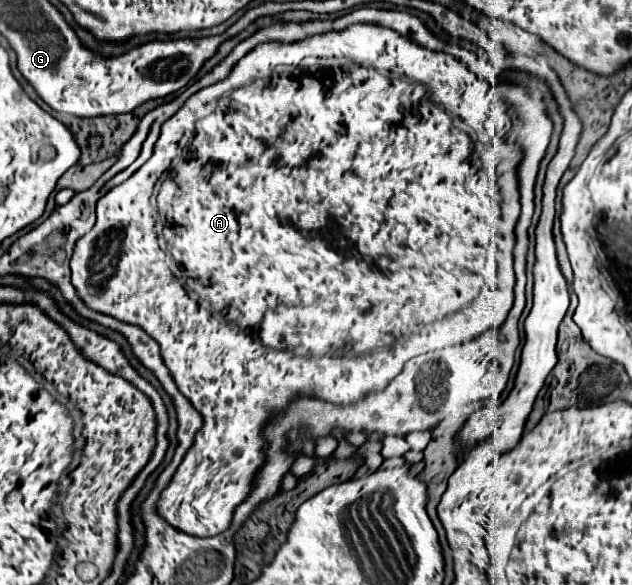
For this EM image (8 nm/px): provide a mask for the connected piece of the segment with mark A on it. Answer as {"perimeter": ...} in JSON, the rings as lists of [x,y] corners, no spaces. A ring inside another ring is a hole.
{"perimeter":[[[355,24],[355,26],[349,26],[349,28],[345,28],[345,32],[335,32],[335,34],[321,34],[321,36],[313,36],[313,38],[311,38],[311,40],[305,40],[305,42],[299,42],[299,44],[273,44],[273,42],[267,42],[267,44],[261,44],[261,46],[257,46],[257,48],[255,48],[255,50],[251,50],[251,52],[249,52],[249,54],[247,54],[247,56],[245,56],[245,58],[243,58],[243,60],[241,60],[241,62],[239,62],[239,64],[237,64],[237,66],[235,66],[235,68],[233,68],[233,74],[229,74],[229,78],[227,78],[227,80],[225,80],[225,82],[219,82],[219,84],[217,84],[217,86],[209,86],[209,88],[203,88],[203,90],[201,90],[201,92],[197,92],[197,94],[193,94],[193,96],[191,96],[191,98],[189,98],[189,100],[187,100],[187,102],[185,102],[185,106],[183,106],[183,108],[181,108],[181,110],[179,110],[179,112],[177,112],[177,114],[175,114],[175,116],[173,116],[173,118],[169,118],[169,120],[167,120],[167,122],[165,122],[165,124],[163,124],[163,125],[162,125],[162,127],[161,127],[161,133],[160,133],[160,136],[159,136],[159,138],[158,138],[158,140],[157,140],[157,142],[156,142],[156,143],[155,143],[155,146],[154,146],[154,150],[153,150],[153,156],[151,156],[151,158],[149,158],[149,160],[147,160],[147,162],[145,162],[145,164],[143,164],[143,166],[141,166],[141,168],[139,168],[139,170],[137,170],[137,172],[135,172],[135,174],[133,174],[133,176],[131,176],[131,178],[129,178],[129,180],[127,180],[127,182],[123,182],[123,184],[121,184],[121,186],[115,186],[115,188],[113,188],[113,190],[111,190],[111,192],[107,192],[107,194],[105,194],[105,196],[103,196],[103,198],[101,198],[101,200],[99,200],[99,202],[97,202],[97,224],[95,224],[95,226],[93,226],[93,230],[91,230],[91,232],[89,232],[89,234],[85,234],[85,236],[83,236],[83,238],[81,238],[81,240],[79,240],[79,242],[77,242],[77,246],[75,246],[75,254],[73,254],[73,258],[71,258],[71,284],[73,284],[73,288],[75,288],[75,292],[77,292],[77,296],[79,296],[79,298],[81,298],[81,300],[83,300],[83,302],[85,302],[85,306],[89,306],[89,308],[91,308],[91,310],[95,310],[95,312],[101,312],[101,314],[107,314],[107,316],[111,316],[111,318],[115,318],[115,320],[119,320],[119,322],[127,322],[127,324],[133,324],[133,326],[139,326],[139,328],[141,328],[141,330],[143,330],[143,332],[145,332],[145,334],[149,334],[149,336],[151,336],[151,340],[153,340],[153,342],[157,342],[157,350],[159,350],[159,354],[160,354],[160,348],[161,348],[161,366],[163,366],[163,370],[161,370],[161,372],[159,372],[159,378],[157,378],[157,380],[159,380],[159,382],[161,382],[161,386],[163,386],[163,390],[165,390],[165,392],[167,392],[167,394],[169,394],[169,396],[171,396],[171,400],[173,400],[173,406],[175,406],[175,412],[177,412],[177,424],[179,424],[179,428],[177,428],[177,440],[179,440],[179,444],[177,444],[177,448],[175,448],[175,454],[173,454],[173,458],[183,458],[183,456],[185,456],[185,458],[183,458],[183,462],[181,462],[181,464],[179,464],[179,468],[177,468],[177,470],[175,470],[175,474],[169,474],[169,470],[165,470],[165,474],[159,474],[159,476],[157,476],[157,482],[155,482],[155,486],[153,486],[153,488],[151,488],[151,492],[149,492],[149,494],[147,494],[147,496],[145,496],[145,500],[143,500],[143,502],[141,502],[141,504],[139,504],[139,514],[141,514],[141,518],[143,518],[143,524],[145,524],[145,548],[143,548],[143,552],[141,552],[141,556],[139,556],[139,558],[141,558],[141,560],[143,560],[143,562],[145,562],[145,564],[179,564],[179,566],[181,566],[181,562],[185,562],[185,560],[187,560],[187,558],[189,558],[189,556],[193,556],[193,554],[195,554],[195,546],[197,546],[197,542],[195,542],[195,540],[193,540],[193,538],[189,538],[189,536],[197,536],[197,538],[207,538],[207,536],[217,536],[217,534],[221,534],[221,532],[223,532],[223,530],[227,530],[227,528],[229,528],[229,522],[231,522],[231,516],[233,516],[233,519],[232,519],[232,522],[231,522],[231,525],[230,525],[230,526],[233,526],[233,520],[237,520],[237,504],[239,504],[239,502],[243,502],[243,498],[245,498],[245,496],[247,496],[247,492],[249,492],[249,486],[251,486],[251,480],[253,480],[253,474],[255,474],[255,468],[257,468],[257,466],[261,466],[261,465],[262,465],[262,464],[263,464],[263,462],[264,462],[264,454],[263,454],[263,453],[262,453],[262,452],[263,452],[263,451],[264,451],[264,449],[265,449],[265,448],[266,448],[266,445],[267,445],[267,441],[266,441],[266,439],[265,439],[265,436],[264,436],[264,433],[263,433],[263,431],[261,431],[261,430],[262,430],[262,428],[264,428],[264,431],[265,431],[265,434],[266,434],[266,438],[267,438],[267,440],[268,440],[268,448],[267,448],[267,449],[266,449],[266,450],[265,450],[265,462],[267,462],[267,460],[269,460],[269,454],[271,454],[271,450],[273,450],[273,452],[285,452],[285,454],[295,454],[295,453],[289,453],[289,452],[287,452],[287,453],[286,453],[286,451],[285,451],[285,450],[286,450],[286,447],[287,447],[287,443],[288,443],[288,441],[289,441],[289,439],[288,439],[288,438],[287,438],[287,436],[288,436],[288,434],[289,434],[289,432],[290,432],[290,431],[292,431],[292,430],[293,430],[293,429],[296,429],[296,428],[293,428],[293,424],[295,424],[295,422],[291,422],[291,420],[289,420],[289,416],[293,416],[293,418],[295,418],[295,416],[297,416],[297,414],[299,414],[299,412],[303,412],[303,408],[305,408],[305,406],[303,406],[303,400],[301,400],[301,398],[299,398],[299,399],[298,399],[298,400],[297,400],[297,401],[296,401],[296,402],[291,402],[291,400],[295,400],[295,396],[293,396],[293,394],[297,394],[297,392],[299,392],[299,394],[317,394],[317,396],[319,396],[319,394],[321,394],[321,398],[323,398],[323,400],[329,400],[329,402],[333,402],[333,404],[351,404],[351,402],[357,402],[357,400],[361,400],[361,398],[363,398],[363,396],[365,396],[365,394],[367,394],[367,392],[373,392],[373,390],[381,390],[381,388],[385,388],[385,386],[387,386],[387,384],[389,384],[389,382],[391,382],[391,380],[393,380],[393,378],[395,378],[395,376],[397,376],[397,374],[399,374],[399,372],[401,372],[401,370],[403,370],[403,364],[405,364],[405,362],[407,362],[407,360],[409,360],[409,358],[415,358],[415,356],[417,356],[417,354],[423,354],[423,352],[429,352],[429,350],[439,350],[439,348],[445,348],[445,346],[455,346],[455,344],[463,344],[463,342],[469,342],[469,340],[473,340],[473,338],[477,338],[477,336],[479,336],[479,334],[481,334],[481,332],[483,332],[483,330],[485,330],[485,328],[497,328],[497,326],[499,326],[499,324],[501,324],[501,322],[505,322],[505,318],[507,318],[507,314],[509,314],[509,310],[511,310],[511,306],[513,306],[513,302],[514,302],[514,286],[515,286],[515,274],[514,274],[514,269],[513,269],[513,249],[514,249],[514,246],[515,246],[515,241],[516,241],[516,237],[515,237],[515,226],[516,226],[516,224],[517,224],[517,218],[519,218],[519,210],[521,210],[521,206],[519,206],[519,190],[517,190],[517,164],[519,164],[519,158],[521,158],[521,154],[519,154],[519,148],[518,148],[518,146],[516,146],[516,145],[515,145],[515,144],[512,144],[512,143],[509,143],[509,142],[508,142],[508,141],[506,141],[506,140],[505,140],[505,139],[504,139],[504,138],[503,138],[503,137],[502,137],[502,134],[500,134],[500,135],[495,135],[495,136],[496,136],[496,137],[495,137],[495,139],[496,139],[496,140],[497,140],[497,153],[496,153],[496,152],[493,152],[493,153],[492,153],[492,152],[491,152],[491,150],[490,150],[490,149],[491,149],[491,145],[489,145],[489,143],[491,143],[491,136],[490,136],[490,134],[489,134],[489,133],[491,133],[491,132],[489,132],[489,131],[486,131],[486,130],[485,130],[485,126],[484,126],[484,121],[485,121],[485,120],[486,120],[486,119],[488,119],[488,120],[489,120],[489,121],[490,121],[490,122],[491,122],[491,123],[490,123],[490,125],[491,125],[491,126],[494,126],[494,123],[501,123],[501,119],[505,119],[505,121],[506,121],[506,123],[507,123],[507,124],[508,124],[508,128],[509,128],[509,127],[510,127],[510,126],[511,126],[511,120],[512,120],[512,118],[511,118],[511,111],[510,111],[510,109],[509,109],[509,108],[508,108],[508,107],[503,107],[503,109],[502,109],[502,114],[494,114],[494,105],[492,105],[492,104],[493,104],[493,102],[492,102],[492,100],[491,100],[491,99],[489,99],[489,98],[488,98],[488,97],[486,97],[486,95],[487,95],[487,92],[489,92],[489,86],[487,86],[487,82],[483,82],[483,80],[479,80],[479,82],[475,82],[475,80],[473,80],[473,74],[471,74],[471,72],[469,72],[469,70],[467,70],[467,68],[465,68],[465,65],[464,65],[464,64],[463,64],[463,63],[462,63],[462,62],[460,62],[460,61],[459,61],[459,60],[457,60],[457,59],[456,59],[456,58],[453,58],[453,56],[449,56],[449,54],[437,54],[437,52],[431,52],[431,50],[425,50],[425,48],[421,48],[421,46],[417,46],[417,44],[415,44],[415,42],[413,42],[413,46],[409,46],[409,40],[407,40],[407,38],[401,38],[401,34],[395,34],[395,32],[393,32],[393,30],[385,30],[385,28],[381,28],[381,26],[373,26],[373,24]],[[403,80],[415,80],[415,82],[417,82],[417,84],[421,84],[421,86],[425,86],[425,90],[427,90],[427,96],[429,96],[429,98],[425,98],[425,90],[421,90],[421,86],[417,86],[417,84],[409,84],[409,82],[403,82]],[[321,170],[333,170],[333,174],[337,174],[337,178],[341,178],[341,174],[349,174],[349,190],[333,190],[333,186],[329,186],[329,190],[325,190],[325,206],[321,206]],[[157,182],[161,182],[161,186],[159,186],[159,192],[157,192],[157,208],[155,208],[155,210],[157,210],[157,214],[147,214],[147,212],[145,212],[145,210],[151,210],[151,204],[149,204],[149,198],[151,198],[151,194],[153,194],[153,188],[155,188],[155,184],[157,184]],[[159,246],[161,246],[161,250],[165,250],[165,254],[169,254],[169,258],[173,258],[173,262],[175,262],[175,274],[177,274],[177,278],[181,278],[181,286],[185,286],[185,290],[189,290],[189,298],[177,298],[177,294],[179,294],[179,290],[175,290],[175,274],[173,274],[173,262],[161,262],[161,254],[159,254],[159,252],[157,252],[157,248],[159,248]],[[261,274],[297,274],[297,278],[285,278],[285,282],[277,282],[277,286],[273,286],[273,294],[265,294],[265,278],[261,278]],[[193,298],[197,298],[197,300],[207,300],[207,302],[205,302],[205,310],[201,310],[201,306],[197,306],[197,302],[193,302]],[[217,298],[221,298],[221,306],[225,306],[225,308],[229,308],[229,310],[225,310],[225,308],[215,308],[215,306],[213,306],[213,304],[211,304],[211,302],[217,302]],[[237,310],[241,310],[241,314],[245,314],[245,318],[241,318],[241,326],[245,326],[245,330],[249,330],[249,334],[245,334],[245,330],[237,330],[237,326],[233,326],[233,318],[229,318],[229,314],[237,314]],[[287,402],[291,402],[291,405],[290,405],[290,406],[289,406],[289,407],[287,407],[287,408],[286,408],[286,409],[285,409],[285,410],[284,410],[284,411],[283,411],[283,412],[281,412],[281,413],[278,413],[278,414],[275,414],[275,416],[274,416],[274,417],[273,417],[273,418],[272,418],[272,420],[271,420],[271,421],[270,421],[270,422],[269,422],[269,423],[268,423],[268,424],[267,424],[267,425],[266,425],[266,426],[263,426],[263,424],[265,424],[265,422],[267,422],[267,418],[269,418],[269,416],[271,416],[271,414],[273,414],[273,412],[277,412],[277,410],[281,410],[281,408],[283,408],[283,406],[285,406],[285,404],[287,404]],[[221,428],[229,428],[229,438],[225,438],[225,436],[223,436],[223,432],[221,432]],[[155,500],[157,500],[157,504],[155,504],[155,510],[157,510],[157,514],[159,514],[159,516],[161,516],[161,518],[163,518],[163,520],[165,520],[165,522],[167,522],[167,524],[169,524],[169,526],[173,526],[173,528],[175,528],[175,530],[181,530],[181,532],[185,532],[185,534],[181,534],[181,532],[163,532],[163,530],[173,530],[173,528],[169,528],[169,526],[165,526],[165,524],[163,524],[163,522],[161,522],[161,518],[157,518],[157,514],[155,514],[155,512],[153,512],[153,502],[155,502]]]}

